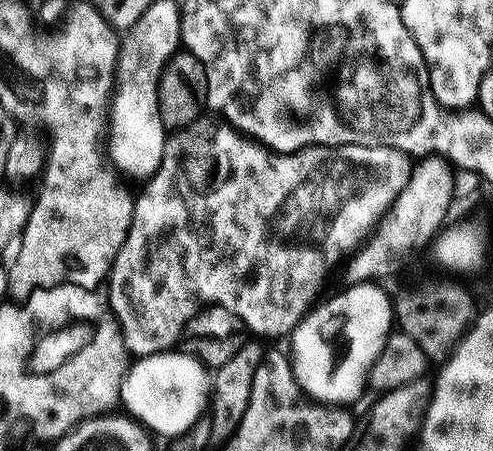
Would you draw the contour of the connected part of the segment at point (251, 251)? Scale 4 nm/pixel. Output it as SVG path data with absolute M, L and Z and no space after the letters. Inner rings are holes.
M184 127L170 132L165 138L165 150L159 167L153 172L152 177L144 182L145 190L139 195L136 194L133 202L133 218L129 224L125 242L119 247L116 257L113 258L107 278L108 308L111 310L117 324L120 325L121 333L125 336L126 349L134 358L150 357L156 353L172 350L180 342L181 332L185 330L189 320L207 305L218 305L219 307L227 307L227 311L235 311L235 315L239 315L239 319L243 319L246 330L258 338L266 339L265 337L281 337L284 333L285 336L292 334L294 327L298 325L302 317L313 308L315 302L322 296L322 294L320 295L321 288L324 287L329 272L344 257L346 259L352 258L369 240L370 233L377 228L377 224L381 222L382 217L392 208L399 194L409 186L409 180L413 174L414 162L411 160L410 154L391 147L306 145L304 149L296 149L293 153L274 153L270 146L256 139L250 139L232 127L224 128L213 129L210 133L200 133L197 127ZM289 189L291 189L291 193L297 193L295 199L311 201L313 207L307 207L311 211L305 209L301 213L303 213L305 223L313 221L313 225L315 225L315 221L317 221L317 225L319 225L319 219L321 219L321 231L319 231L319 227L313 227L311 229L313 233L305 233L305 235L309 235L309 239L305 243L293 243L291 247L287 245L287 249L285 247L275 249L273 245L263 243L261 231L263 231L265 215L269 215L269 211L283 199L283 195L287 195Z

